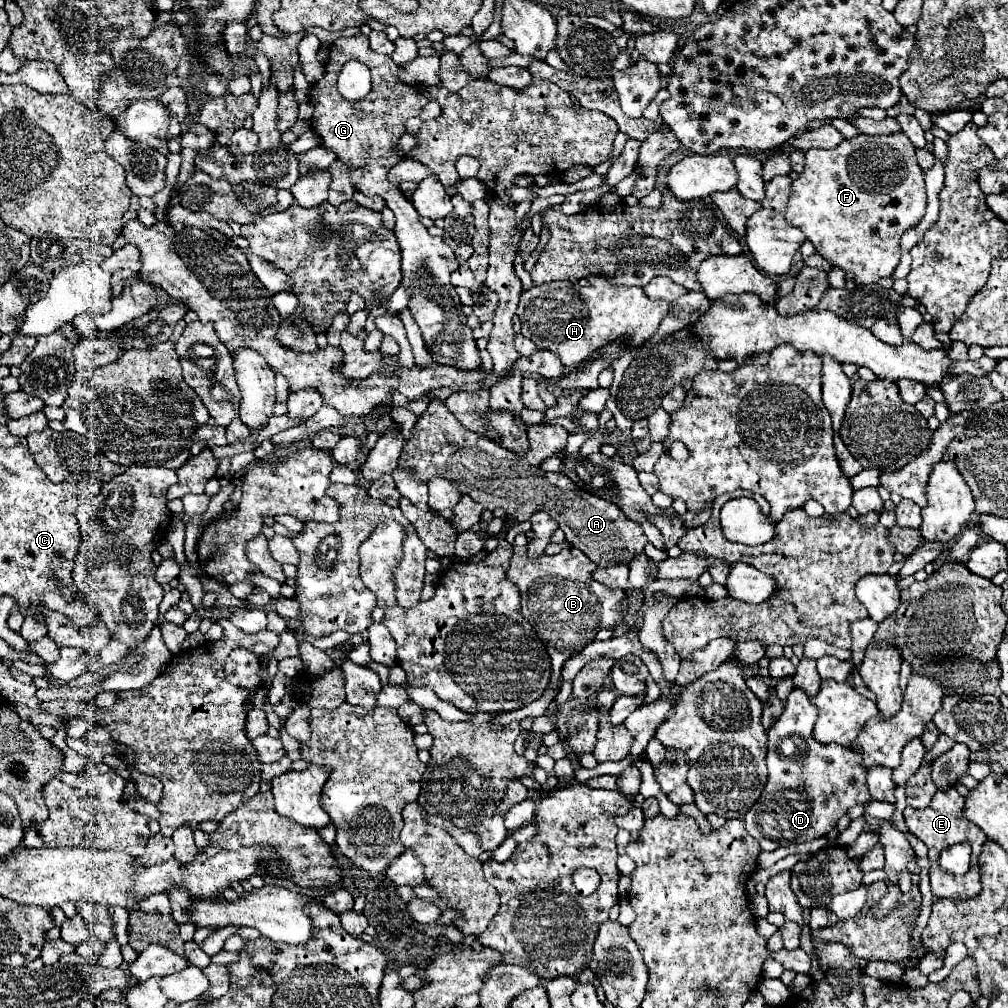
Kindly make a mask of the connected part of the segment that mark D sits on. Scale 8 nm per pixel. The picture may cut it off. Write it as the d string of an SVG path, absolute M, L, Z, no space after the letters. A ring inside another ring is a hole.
M791 689L785 699L785 711L767 731L769 779L755 813L745 815L747 831L765 851L823 837L853 805L871 801L865 783L867 769L861 755L843 745L823 745L815 741L815 721L817 709L811 705L807 693L803 689Z

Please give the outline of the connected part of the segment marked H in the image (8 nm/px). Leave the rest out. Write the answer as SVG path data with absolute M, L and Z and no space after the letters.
M593 275L589 277L589 285L551 281L531 287L521 293L517 317L521 321L521 335L533 339L541 349L553 349L553 353L559 353L563 365L577 365L595 349L601 349L605 343L623 335L629 335L637 345L649 341L669 311L669 301L649 301L641 287L613 285L609 277Z

